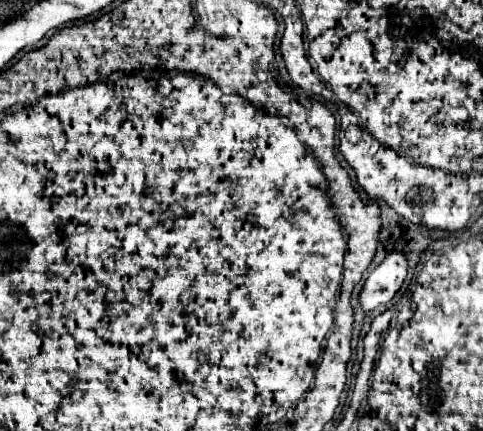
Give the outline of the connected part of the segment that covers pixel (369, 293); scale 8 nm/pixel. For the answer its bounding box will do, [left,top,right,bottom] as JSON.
[358,251,406,313]

